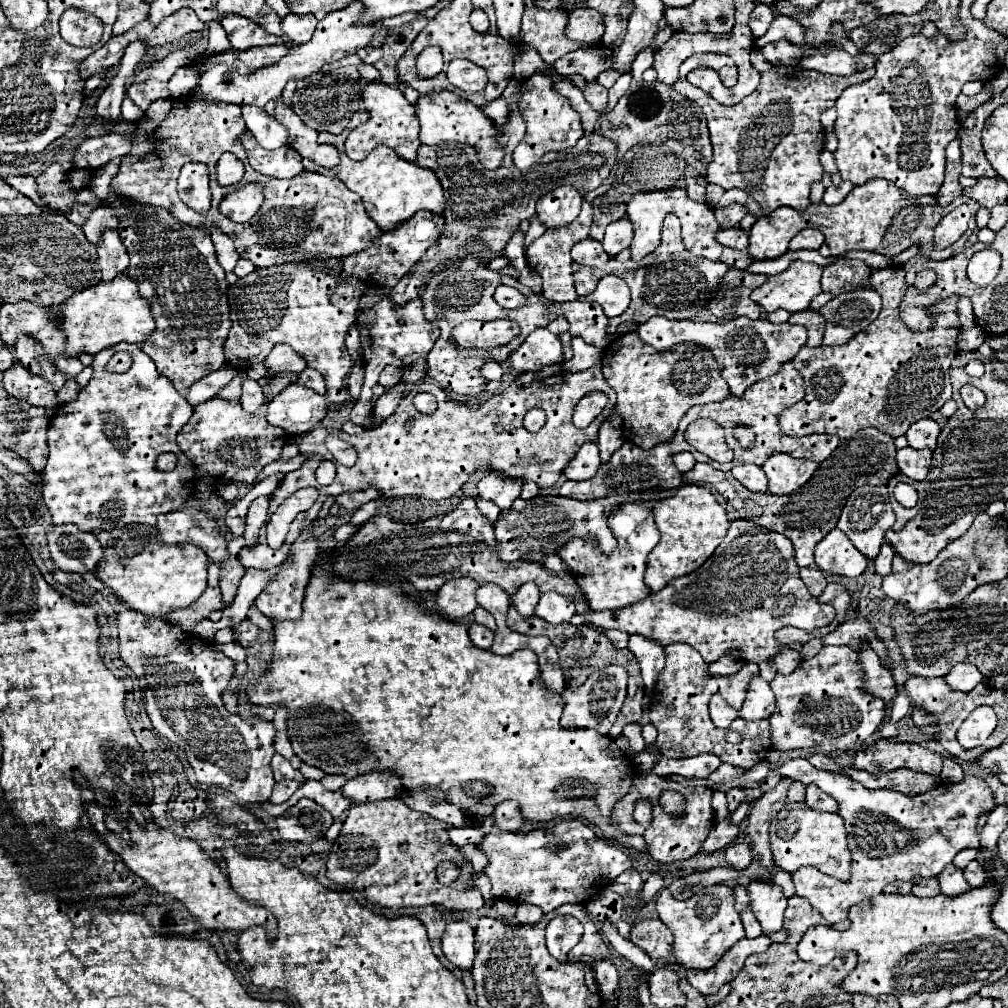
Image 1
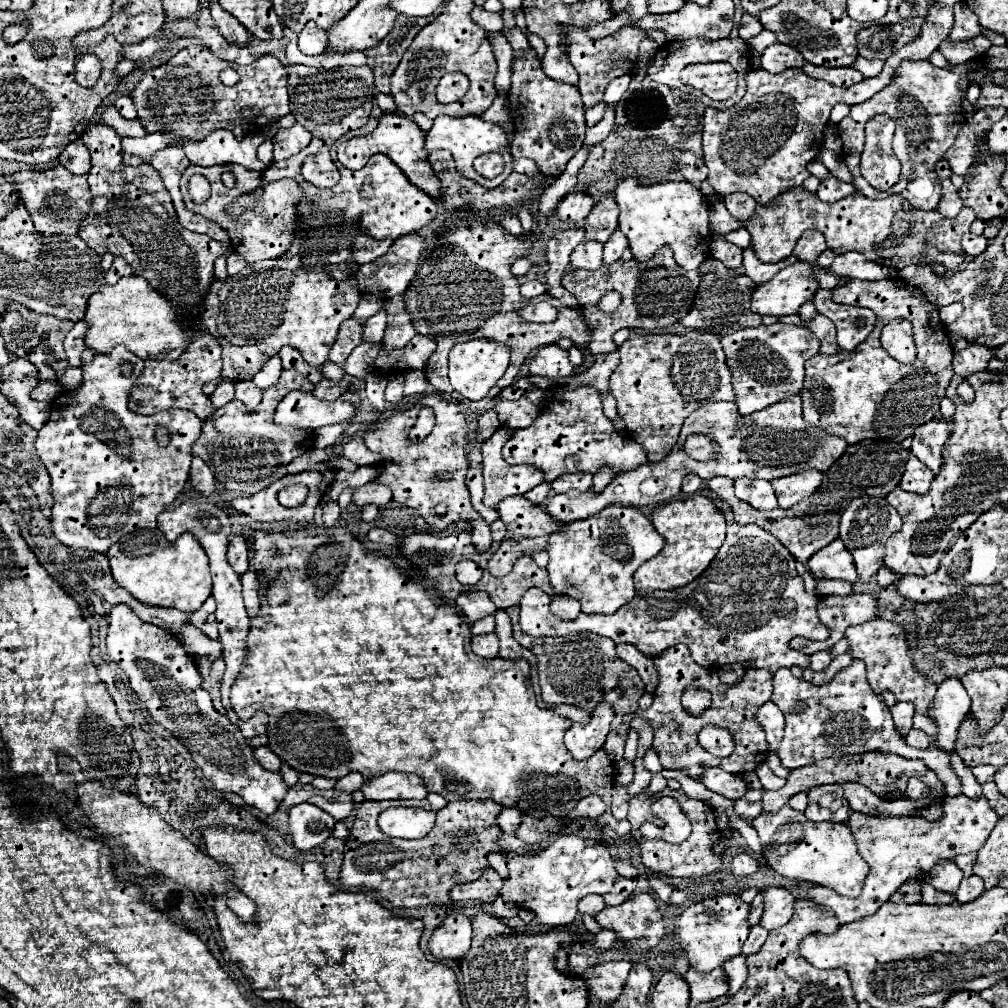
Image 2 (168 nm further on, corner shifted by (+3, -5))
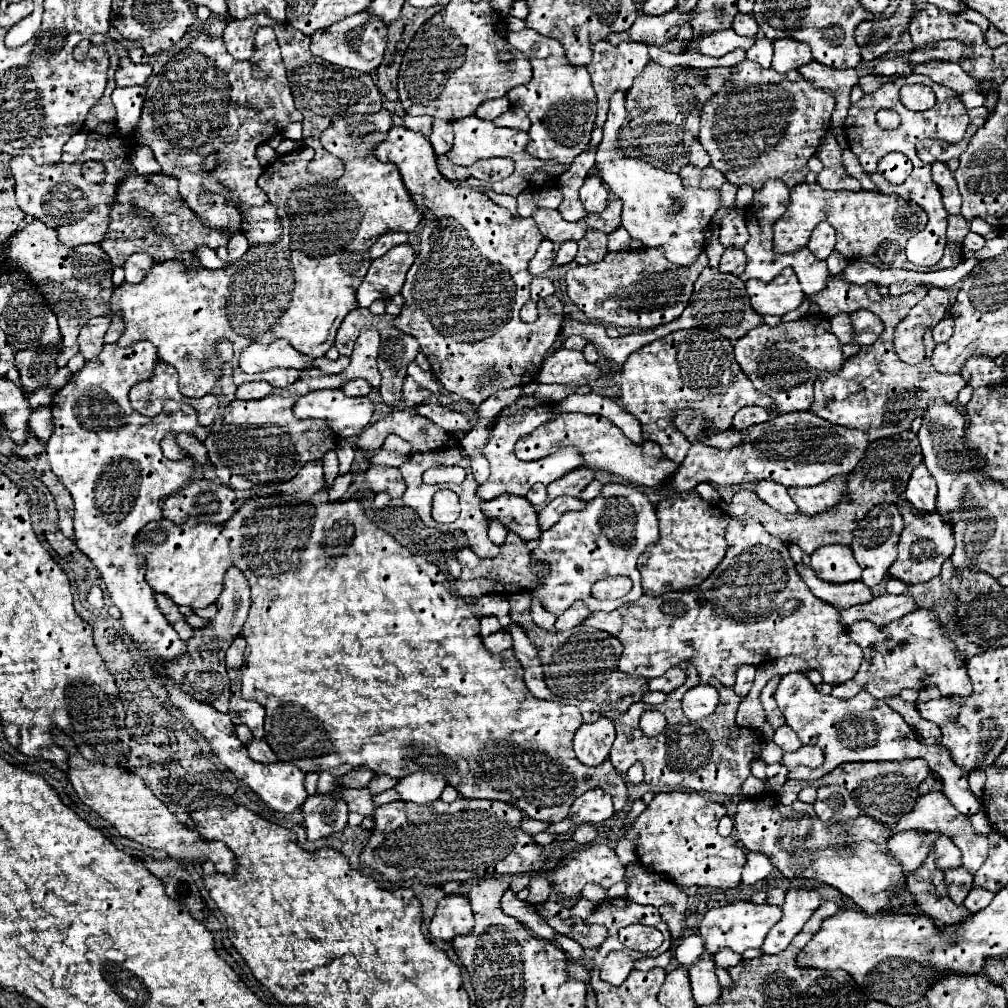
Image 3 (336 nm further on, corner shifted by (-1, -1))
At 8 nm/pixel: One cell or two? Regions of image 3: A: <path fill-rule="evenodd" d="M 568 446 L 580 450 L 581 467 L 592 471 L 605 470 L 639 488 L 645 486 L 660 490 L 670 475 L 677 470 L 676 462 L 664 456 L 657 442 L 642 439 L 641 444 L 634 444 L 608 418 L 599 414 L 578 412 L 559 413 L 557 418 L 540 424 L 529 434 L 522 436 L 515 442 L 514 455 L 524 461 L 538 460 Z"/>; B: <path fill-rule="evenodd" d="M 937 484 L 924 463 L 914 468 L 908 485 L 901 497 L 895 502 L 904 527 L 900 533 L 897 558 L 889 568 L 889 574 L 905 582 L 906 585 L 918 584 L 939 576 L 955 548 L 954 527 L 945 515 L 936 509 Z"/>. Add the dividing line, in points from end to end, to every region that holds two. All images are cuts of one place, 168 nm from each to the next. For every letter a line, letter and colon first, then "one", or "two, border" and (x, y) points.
A: one
B: two, border (902, 495), (918, 509), (923, 511), (935, 509)

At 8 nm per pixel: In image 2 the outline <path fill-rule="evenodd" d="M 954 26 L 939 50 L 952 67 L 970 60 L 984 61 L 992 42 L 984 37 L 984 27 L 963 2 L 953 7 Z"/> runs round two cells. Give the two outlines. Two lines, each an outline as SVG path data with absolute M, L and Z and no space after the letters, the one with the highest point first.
M956 3L953 7L953 14L954 26L947 39L955 43L972 40L979 35L984 36L984 27L979 24L976 14L966 4Z
M983 35L972 40L955 42L945 39L940 43L939 50L952 67L970 60L984 61L986 52L992 46L992 42Z

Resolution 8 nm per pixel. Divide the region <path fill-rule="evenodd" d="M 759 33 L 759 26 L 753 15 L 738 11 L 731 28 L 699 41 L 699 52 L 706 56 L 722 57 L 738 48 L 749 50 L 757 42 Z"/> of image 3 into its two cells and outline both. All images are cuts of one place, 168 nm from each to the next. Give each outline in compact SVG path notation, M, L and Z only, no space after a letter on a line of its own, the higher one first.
M738 11L738 14L735 14L731 28L736 34L744 37L757 36L760 33L759 26L753 15L743 14L740 11Z
M729 28L721 31L721 33L714 33L711 36L706 36L699 41L699 52L706 56L722 57L730 51L738 48L749 50L754 43L757 42L757 36L744 37L739 36Z

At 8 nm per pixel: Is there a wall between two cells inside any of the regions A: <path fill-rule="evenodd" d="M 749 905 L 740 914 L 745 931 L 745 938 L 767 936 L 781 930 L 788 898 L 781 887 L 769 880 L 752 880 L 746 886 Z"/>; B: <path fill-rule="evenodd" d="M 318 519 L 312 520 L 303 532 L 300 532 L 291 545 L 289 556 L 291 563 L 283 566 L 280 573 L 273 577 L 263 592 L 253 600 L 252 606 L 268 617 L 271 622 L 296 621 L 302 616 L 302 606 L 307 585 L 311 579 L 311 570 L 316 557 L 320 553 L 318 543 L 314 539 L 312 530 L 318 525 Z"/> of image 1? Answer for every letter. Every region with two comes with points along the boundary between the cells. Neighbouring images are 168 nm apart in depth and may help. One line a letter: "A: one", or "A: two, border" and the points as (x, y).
A: two, border (748, 905), (756, 920), (764, 935)
B: one

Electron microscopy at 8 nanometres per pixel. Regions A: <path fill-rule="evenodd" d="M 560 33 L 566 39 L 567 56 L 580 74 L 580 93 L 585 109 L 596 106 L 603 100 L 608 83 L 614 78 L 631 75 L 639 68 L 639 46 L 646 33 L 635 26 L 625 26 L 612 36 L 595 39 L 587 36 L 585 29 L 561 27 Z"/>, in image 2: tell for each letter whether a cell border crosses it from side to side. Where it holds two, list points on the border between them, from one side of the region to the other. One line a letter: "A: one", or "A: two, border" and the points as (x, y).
A: one

